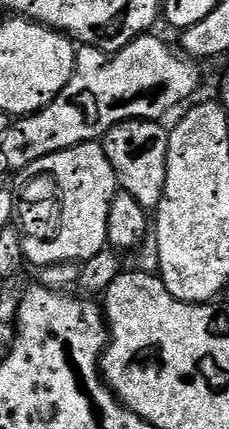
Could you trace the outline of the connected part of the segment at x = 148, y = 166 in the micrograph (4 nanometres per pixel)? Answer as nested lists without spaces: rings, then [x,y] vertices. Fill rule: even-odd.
[[[127,120],[114,126],[102,138],[106,158],[114,166],[116,183],[138,206],[155,210],[162,202],[166,186],[166,158],[168,157],[167,127],[155,120]]]

